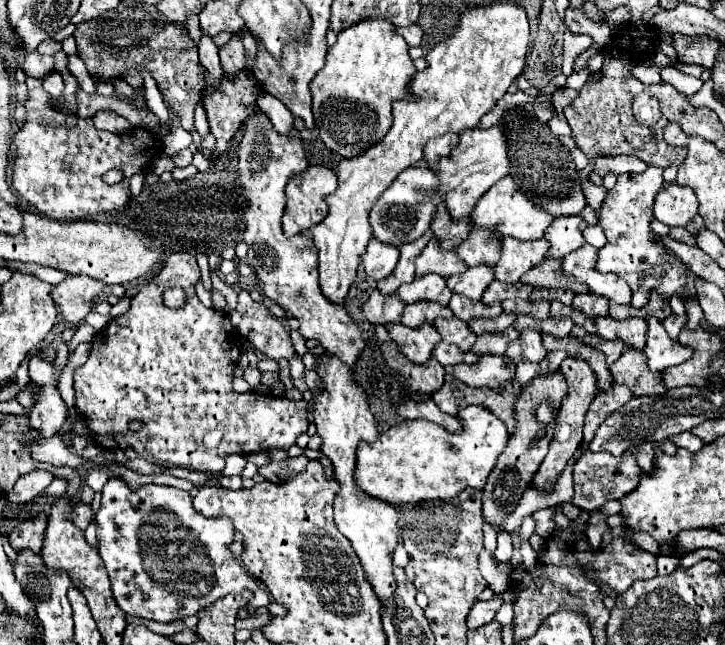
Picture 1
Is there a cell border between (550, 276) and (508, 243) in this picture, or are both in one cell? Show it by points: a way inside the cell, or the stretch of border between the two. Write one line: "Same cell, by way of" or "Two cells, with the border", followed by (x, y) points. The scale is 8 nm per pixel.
Two cells, with the border (521, 282), (524, 273), (527, 273), (532, 267), (537, 267), (547, 258)

